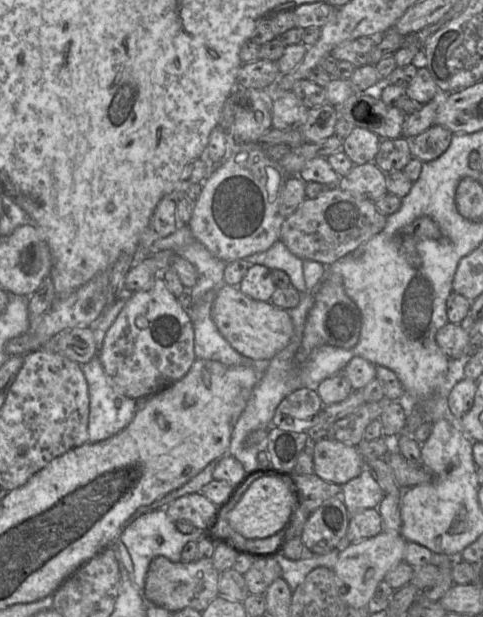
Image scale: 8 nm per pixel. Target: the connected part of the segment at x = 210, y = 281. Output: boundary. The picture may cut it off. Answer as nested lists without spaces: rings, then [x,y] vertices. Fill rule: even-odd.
[[[179,226],[176,231],[163,238],[158,238],[152,245],[152,253],[171,250],[188,260],[198,272],[196,285],[188,290],[191,306],[199,301],[208,291],[223,284],[226,262],[215,257],[192,234],[188,226]]]

